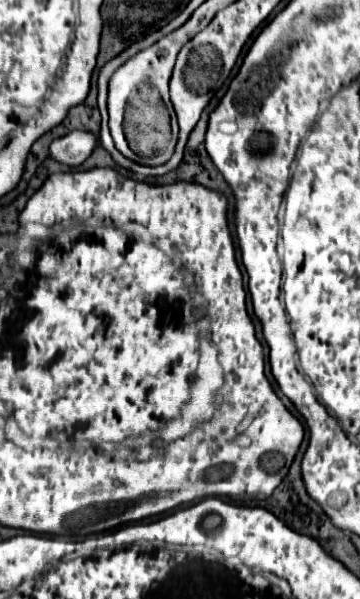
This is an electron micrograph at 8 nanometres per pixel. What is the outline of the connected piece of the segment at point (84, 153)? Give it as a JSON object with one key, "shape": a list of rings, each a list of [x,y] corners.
{"shape":[[[75,130],[63,138],[53,140],[49,146],[49,156],[59,164],[79,166],[83,160],[89,158],[95,144],[97,144],[97,138],[91,132]]]}

